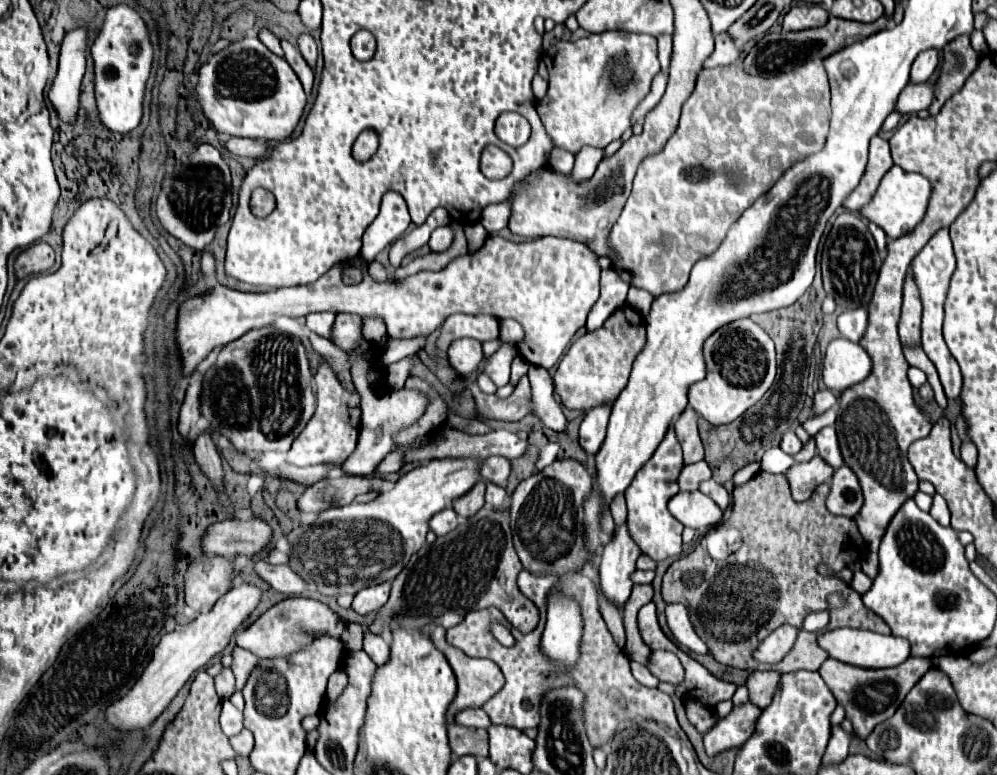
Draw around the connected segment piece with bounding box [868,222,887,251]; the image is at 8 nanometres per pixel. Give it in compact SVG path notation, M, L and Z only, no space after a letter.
M872 222L869 223L868 228L875 240L877 249L879 251L885 251L887 247L887 235L885 232Z

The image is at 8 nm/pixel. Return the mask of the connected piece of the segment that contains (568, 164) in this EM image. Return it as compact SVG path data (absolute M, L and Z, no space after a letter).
M555 148L549 156L551 168L555 168L557 172L565 172L565 174L573 170L573 162L575 162L575 156L571 156L571 152L563 152L561 148Z

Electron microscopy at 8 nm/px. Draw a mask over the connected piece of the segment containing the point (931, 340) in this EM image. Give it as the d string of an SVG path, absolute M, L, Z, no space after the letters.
M941 230L939 234L935 234L925 248L913 258L913 278L915 284L921 292L921 302L923 302L923 322L921 322L921 336L923 336L923 350L929 356L929 360L935 364L941 384L945 388L945 394L949 400L959 400L961 396L961 370L957 360L951 356L945 340L943 340L943 316L945 316L945 300L947 300L947 292L949 292L949 282L951 276L955 272L955 254L953 254L953 246L949 240L949 230Z

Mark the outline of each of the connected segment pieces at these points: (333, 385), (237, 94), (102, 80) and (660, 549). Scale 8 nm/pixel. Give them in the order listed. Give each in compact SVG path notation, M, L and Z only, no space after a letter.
M323 358L321 366L315 374L317 382L317 410L305 430L295 438L287 462L295 466L317 466L317 464L333 464L343 466L343 462L355 452L359 440L359 426L361 426L361 396L357 390L345 388L339 380L331 364Z
M247 36L213 54L199 68L197 96L201 112L215 130L245 138L285 140L295 132L305 108L305 92L295 72L285 58L273 54L257 36Z
M117 4L107 12L105 24L91 46L91 56L95 60L95 98L99 120L113 132L125 134L135 130L143 118L145 86L153 64L151 34L137 8Z
M671 424L665 438L657 446L655 454L647 460L645 468L637 472L635 480L631 482L631 486L625 492L627 510L629 510L629 518L627 518L629 534L635 540L635 544L641 548L641 552L647 554L649 558L653 558L655 562L681 554L683 524L679 520L675 520L671 516L671 512L667 510L667 502L679 492L677 478L679 478L681 468L683 468L683 452L681 452L681 444L675 436L675 428Z

